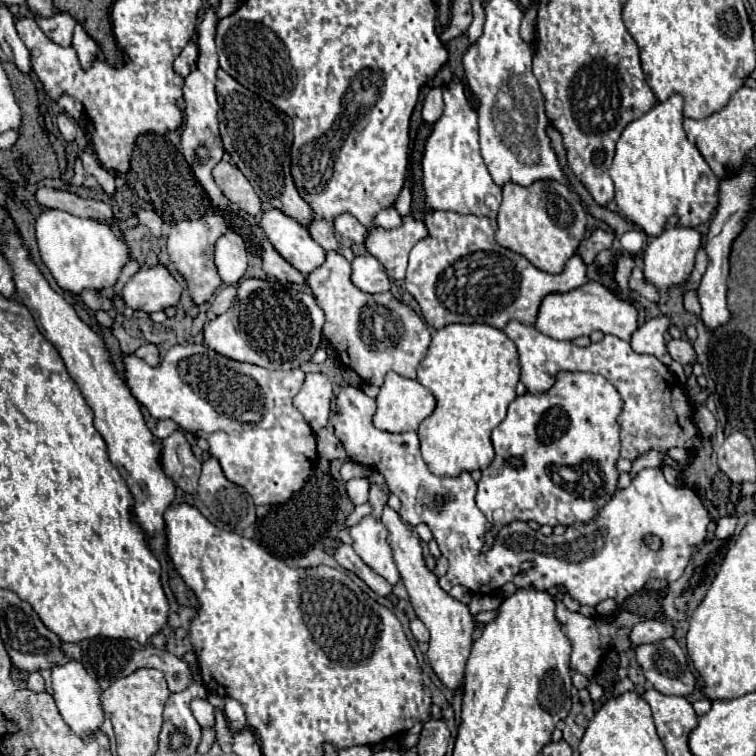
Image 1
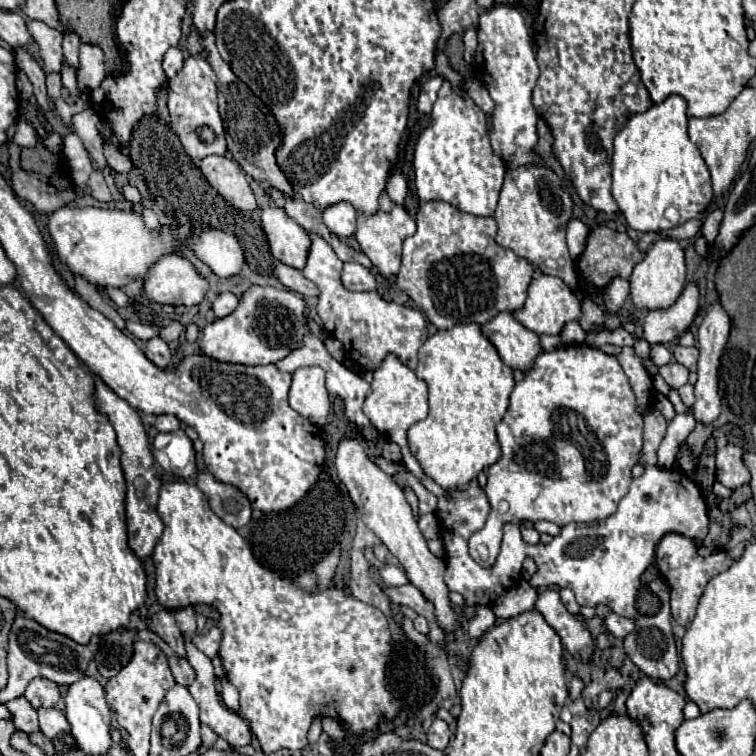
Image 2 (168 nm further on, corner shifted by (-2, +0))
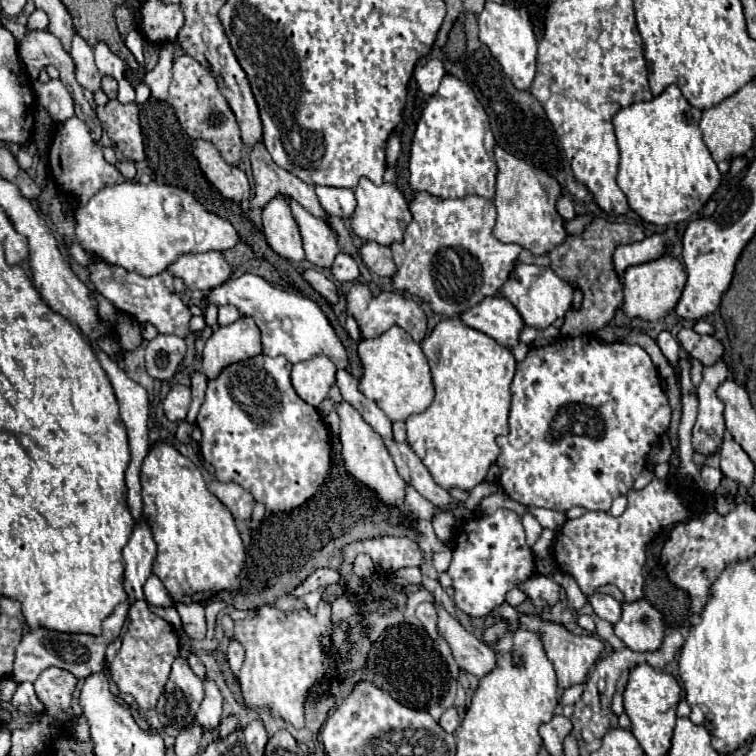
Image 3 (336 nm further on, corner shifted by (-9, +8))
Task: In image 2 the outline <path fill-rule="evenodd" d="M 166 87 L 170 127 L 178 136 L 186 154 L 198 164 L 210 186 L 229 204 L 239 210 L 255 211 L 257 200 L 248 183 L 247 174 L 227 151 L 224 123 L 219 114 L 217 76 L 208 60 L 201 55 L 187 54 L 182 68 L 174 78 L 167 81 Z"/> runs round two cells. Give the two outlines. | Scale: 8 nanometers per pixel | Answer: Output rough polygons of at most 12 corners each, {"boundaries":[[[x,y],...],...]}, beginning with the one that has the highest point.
{"boundaries":[[[187,54],[167,81],[171,130],[191,160],[227,155],[217,76]],[[230,154],[208,156],[198,167],[229,204],[257,209],[247,174]]]}

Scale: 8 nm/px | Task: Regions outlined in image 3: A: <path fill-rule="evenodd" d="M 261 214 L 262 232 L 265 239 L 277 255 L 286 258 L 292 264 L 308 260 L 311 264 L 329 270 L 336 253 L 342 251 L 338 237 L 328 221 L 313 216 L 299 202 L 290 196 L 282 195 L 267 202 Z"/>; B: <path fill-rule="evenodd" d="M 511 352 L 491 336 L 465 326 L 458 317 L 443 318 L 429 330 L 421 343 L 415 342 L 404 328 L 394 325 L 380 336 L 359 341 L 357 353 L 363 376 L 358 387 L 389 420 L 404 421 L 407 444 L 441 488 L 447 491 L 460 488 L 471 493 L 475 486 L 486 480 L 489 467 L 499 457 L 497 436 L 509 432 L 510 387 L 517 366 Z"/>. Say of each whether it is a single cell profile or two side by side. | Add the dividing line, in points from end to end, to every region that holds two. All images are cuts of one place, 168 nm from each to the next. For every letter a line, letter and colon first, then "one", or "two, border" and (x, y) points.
A: two, border (280, 196), (287, 202), (290, 214), (295, 220), (306, 259)
B: two, border (420, 343), (429, 367), (434, 397), (423, 411), (412, 413), (404, 421)

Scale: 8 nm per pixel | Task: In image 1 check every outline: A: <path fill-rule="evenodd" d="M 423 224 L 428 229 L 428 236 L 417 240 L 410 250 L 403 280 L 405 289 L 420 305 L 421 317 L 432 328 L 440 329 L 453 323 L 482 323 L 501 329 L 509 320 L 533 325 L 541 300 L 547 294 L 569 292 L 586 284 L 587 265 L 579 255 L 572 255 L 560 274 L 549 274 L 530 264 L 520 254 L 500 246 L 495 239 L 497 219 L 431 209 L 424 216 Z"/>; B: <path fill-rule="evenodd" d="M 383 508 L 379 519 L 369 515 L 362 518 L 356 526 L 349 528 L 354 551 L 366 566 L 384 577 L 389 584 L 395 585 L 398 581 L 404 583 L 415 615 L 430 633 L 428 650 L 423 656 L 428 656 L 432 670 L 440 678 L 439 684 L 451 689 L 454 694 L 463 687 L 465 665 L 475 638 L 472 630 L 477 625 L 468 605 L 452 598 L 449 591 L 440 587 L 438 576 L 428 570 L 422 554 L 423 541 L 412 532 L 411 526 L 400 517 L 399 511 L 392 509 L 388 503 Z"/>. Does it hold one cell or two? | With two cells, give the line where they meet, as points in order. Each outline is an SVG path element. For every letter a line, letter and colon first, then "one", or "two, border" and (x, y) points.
A: one
B: two, border (380, 519), (380, 522), (387, 531), (385, 540), (401, 580)

